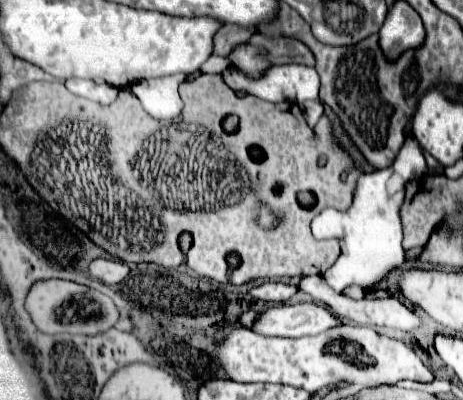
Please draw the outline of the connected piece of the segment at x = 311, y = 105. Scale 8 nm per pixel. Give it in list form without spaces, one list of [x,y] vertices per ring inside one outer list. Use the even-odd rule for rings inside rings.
[[[319,100],[317,102],[305,102],[303,110],[305,110],[305,116],[307,116],[307,122],[311,126],[315,126],[317,120],[321,118],[321,114],[323,114],[323,104]]]

